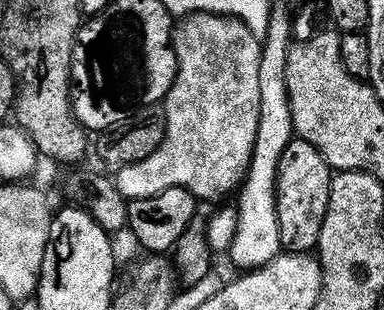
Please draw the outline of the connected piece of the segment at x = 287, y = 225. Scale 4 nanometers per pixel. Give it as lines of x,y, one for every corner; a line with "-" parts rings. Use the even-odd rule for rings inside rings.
300,137
291,138
280,152
278,171
274,181
274,203
278,221
278,244
283,251
304,254
313,251
318,245
320,224
324,224
324,212
328,212
328,192
330,191
329,164

